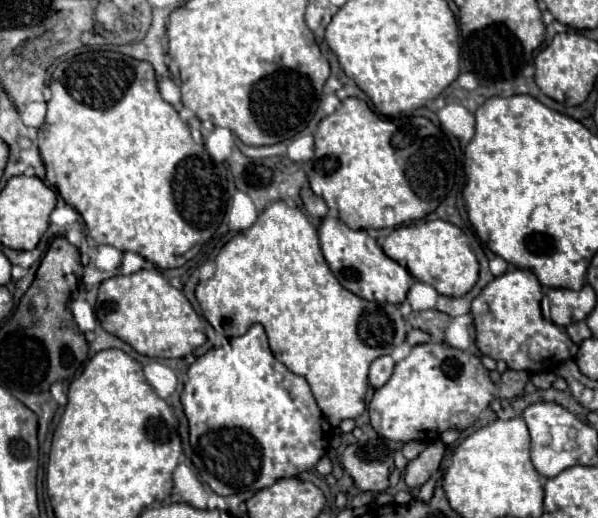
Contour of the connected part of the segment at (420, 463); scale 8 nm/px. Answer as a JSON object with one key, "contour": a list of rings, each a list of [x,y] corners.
{"contour":[[[439,440],[431,442],[415,460],[411,460],[407,464],[407,468],[405,468],[405,484],[409,488],[423,486],[439,470],[443,454],[445,454],[445,446]]]}

